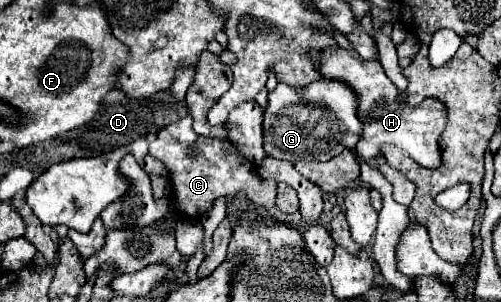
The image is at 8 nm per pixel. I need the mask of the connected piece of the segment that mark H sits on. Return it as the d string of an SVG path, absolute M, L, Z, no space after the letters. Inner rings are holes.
M329 46L319 52L317 72L325 78L349 82L349 86L355 88L355 94L359 96L359 118L365 128L361 140L357 142L357 154L365 160L379 156L381 144L395 144L407 150L409 156L425 168L437 168L441 164L441 150L437 146L437 138L441 136L441 130L445 130L445 106L441 102L427 98L415 108L405 106L396 98L399 92L385 76L378 60L363 60L355 50L345 50L339 46Z

